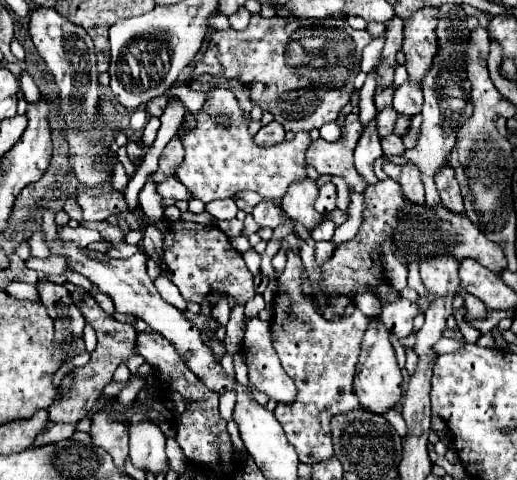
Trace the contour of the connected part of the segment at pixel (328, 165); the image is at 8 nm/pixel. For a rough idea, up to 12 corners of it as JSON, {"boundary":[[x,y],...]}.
{"boundary":[[349,113],[343,137],[315,139],[307,165],[339,175],[351,191],[367,183],[357,175],[353,151],[361,137],[357,113]]}

